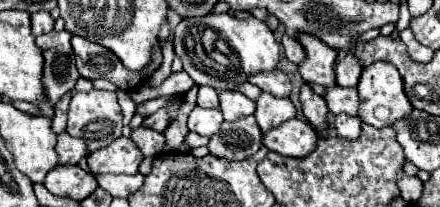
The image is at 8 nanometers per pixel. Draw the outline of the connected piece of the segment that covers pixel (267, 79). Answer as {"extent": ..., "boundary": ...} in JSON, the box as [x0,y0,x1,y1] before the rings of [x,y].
{"extent":[251,70,291,98],"boundary":[[[281,70],[275,72],[259,72],[259,76],[251,76],[251,84],[257,84],[263,92],[271,92],[277,98],[289,98],[291,96],[291,82],[287,74]]]}

